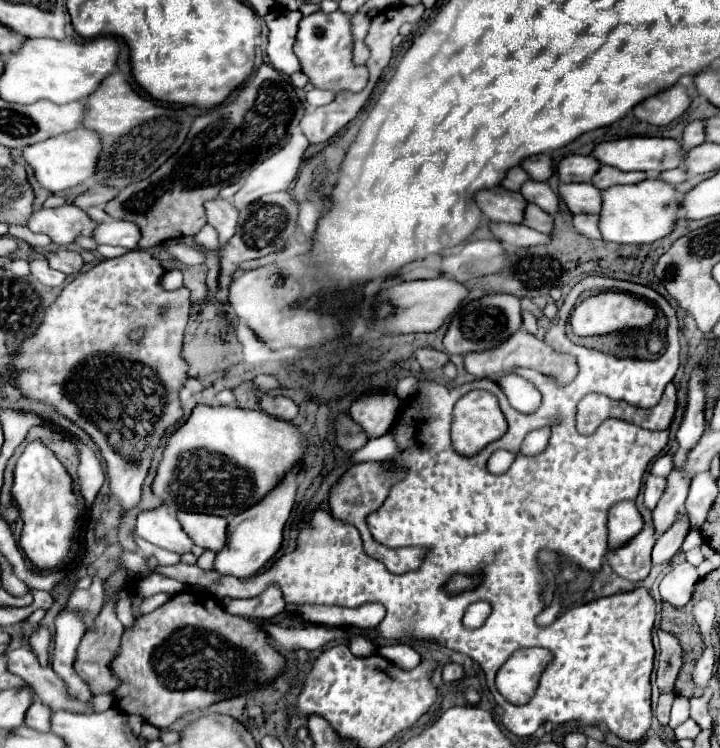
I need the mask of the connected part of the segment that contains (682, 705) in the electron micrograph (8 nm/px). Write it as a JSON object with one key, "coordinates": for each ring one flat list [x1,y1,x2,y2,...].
{"coordinates":[[676,696,672,702,672,714,670,714,670,724,682,724,690,718,688,714,688,698]]}

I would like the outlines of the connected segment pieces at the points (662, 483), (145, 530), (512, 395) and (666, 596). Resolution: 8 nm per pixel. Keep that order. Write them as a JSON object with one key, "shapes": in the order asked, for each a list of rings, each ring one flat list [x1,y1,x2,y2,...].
{"shapes":[[[652,474,646,478,644,502,646,502,646,506,648,506,650,510,656,508,658,500,660,500,660,496,662,496,662,492,664,492,664,488,666,488,666,478,658,478,658,476,652,476]],[[166,506,140,512,136,520,136,534,154,546,176,554,186,554,194,546,192,538,184,532,184,528,180,528,180,522]],[[504,374,498,380,498,386,508,396,510,404,524,414,530,414,540,406,540,392,536,386,518,374]],[[678,564,662,578,660,596,664,602,668,602,676,608,682,608,690,602,698,580,700,580,700,576,692,564]]]}

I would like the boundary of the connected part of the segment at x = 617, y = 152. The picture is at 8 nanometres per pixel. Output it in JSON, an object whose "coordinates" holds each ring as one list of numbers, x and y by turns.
{"coordinates":[[634,136,634,138,620,138,620,140,612,140,612,142,602,142,594,148,592,156,596,156,602,164,620,168,624,172,630,170,644,170,644,172,664,172,664,170,672,170,678,168,686,156,686,148,680,148,678,140,672,138,648,138,648,136]]}

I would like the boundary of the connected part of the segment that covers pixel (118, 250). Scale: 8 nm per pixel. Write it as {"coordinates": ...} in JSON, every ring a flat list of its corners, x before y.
{"coordinates":[[99,245,96,250,106,259,117,258,129,252,128,249,110,245]]}

